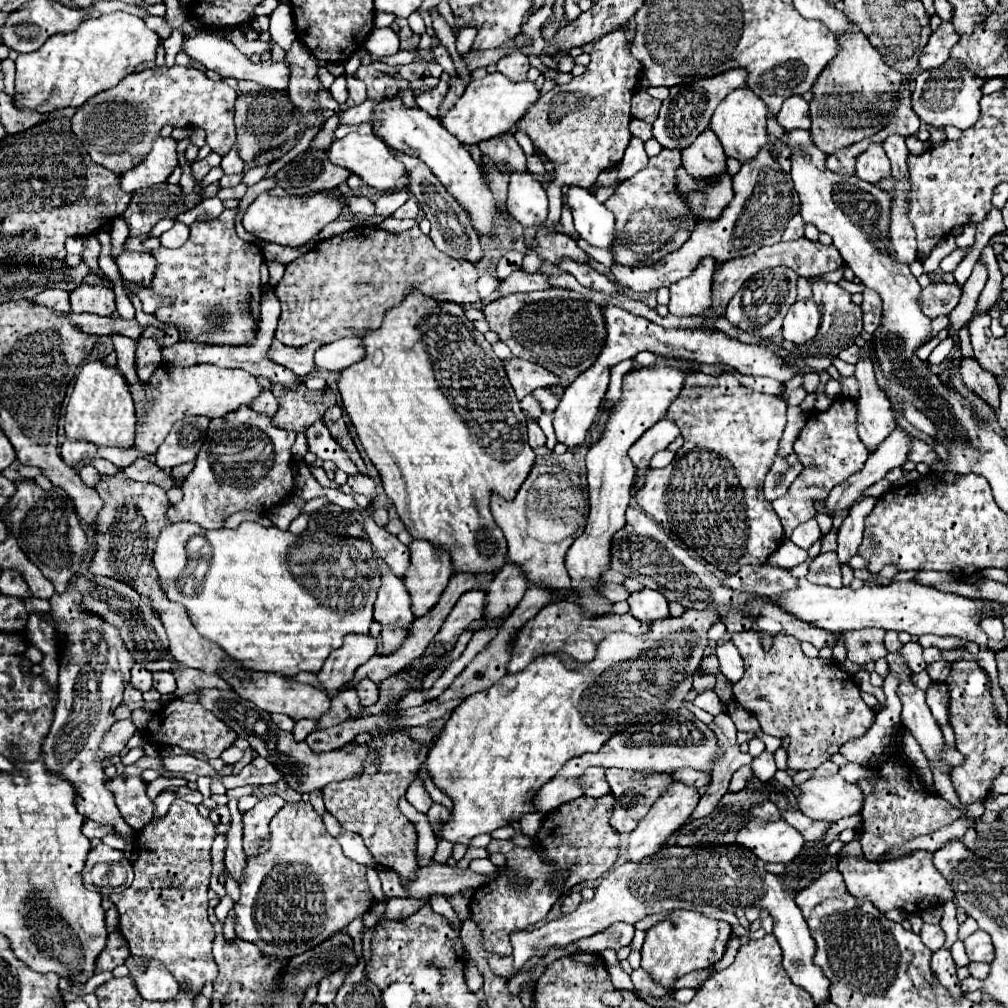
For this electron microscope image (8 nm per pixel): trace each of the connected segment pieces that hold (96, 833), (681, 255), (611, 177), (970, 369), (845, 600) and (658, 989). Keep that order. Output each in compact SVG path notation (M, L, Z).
M86 820L84 822L84 828L82 828L84 836L90 838L90 840L92 838L104 838L108 834L114 834L112 830L114 830L114 826L110 826L110 824L96 824L96 822L90 822L90 820Z
M768 114L768 144L758 150L758 154L744 162L740 172L732 178L734 180L734 200L728 204L724 216L716 224L698 224L692 236L682 244L680 250L670 252L664 260L650 264L650 266L624 266L614 262L610 266L610 274L620 288L630 290L634 294L648 294L662 286L670 286L680 278L686 278L696 268L698 260L704 256L712 256L716 260L730 260L740 258L756 252L762 246L780 242L780 236L788 224L788 220L800 210L800 200L796 190L792 188L792 178L786 174L772 156L772 142L784 136L784 128L780 126L778 118Z
M612 168L612 170L604 170L600 176L598 176L598 180L596 180L596 184L589 189L589 191L596 192L598 188L610 188L610 186L616 186L618 184L618 172Z
M974 356L962 358L960 364L960 374L964 384L974 390L978 396L982 396L990 406L994 406L998 410L998 384L992 372L984 372L984 368L980 366L980 362Z
M806 578L798 580L798 586L792 590L786 590L774 598L764 598L766 604L778 606L790 616L808 622L816 628L822 628L826 632L844 632L844 630L856 630L856 628L884 628L884 630L896 630L896 632L908 632L914 636L920 634L936 634L936 636L958 636L964 640L978 642L984 646L988 642L988 636L980 630L976 610L980 604L976 604L970 598L940 592L936 588L926 588L922 584L914 582L894 582L888 586L862 586L860 590L852 588L828 588L808 582Z
M636 968L632 972L632 982L634 982L636 990L640 990L642 994L652 994L652 996L658 996L658 998L674 992L672 988L664 988L662 984L658 984L644 968Z

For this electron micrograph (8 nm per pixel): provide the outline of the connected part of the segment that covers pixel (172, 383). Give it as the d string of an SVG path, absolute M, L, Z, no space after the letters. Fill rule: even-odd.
M196 364L192 368L164 366L156 370L156 376L144 384L146 390L146 422L136 426L136 448L142 454L154 454L162 444L164 436L170 432L172 424L184 416L206 416L224 418L228 412L240 406L250 406L256 396L260 396L262 386L256 376L240 368L220 368L214 364Z

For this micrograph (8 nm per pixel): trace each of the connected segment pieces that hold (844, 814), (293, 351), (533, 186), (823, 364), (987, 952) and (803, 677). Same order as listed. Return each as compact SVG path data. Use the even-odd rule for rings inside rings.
M842 776L810 778L800 784L800 810L814 820L836 822L856 816L864 808L864 792L858 784L846 782Z
M274 338L272 346L268 348L268 358L292 372L296 372L300 378L304 378L308 372L316 370L312 354L316 352L316 348L320 348L322 344L306 344L300 348L292 348L282 344L280 340Z
M532 174L510 176L506 210L522 226L544 224L548 220L548 198L542 184Z
M808 357L805 359L805 363L809 368L812 368L815 371L827 370L829 366L832 365L832 362L827 357Z
M976 930L974 934L970 934L964 940L966 946L966 954L972 962L992 962L994 960L994 948L992 948L992 940L986 932Z
M756 632L732 636L744 660L744 676L732 684L734 700L760 722L760 728L776 738L790 738L788 768L814 770L824 764L838 748L862 736L874 722L876 712L860 698L854 678L844 672L836 660L808 658L794 636L774 636L774 652L766 652Z

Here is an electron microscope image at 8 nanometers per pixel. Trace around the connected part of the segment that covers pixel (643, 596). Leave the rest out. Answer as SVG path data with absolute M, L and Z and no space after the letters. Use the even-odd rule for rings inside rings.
M644 588L644 590L632 592L632 596L628 596L628 604L630 604L630 614L640 622L652 622L656 618L670 616L668 602L658 590Z

